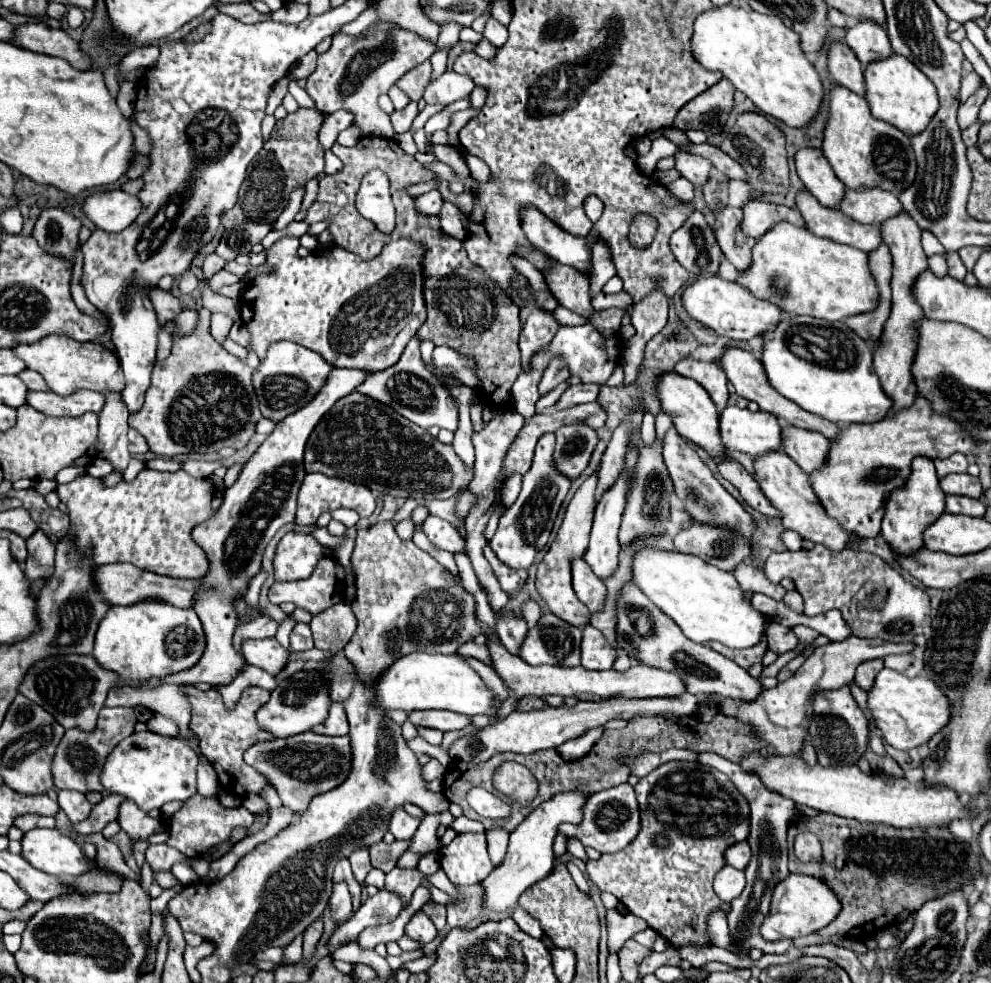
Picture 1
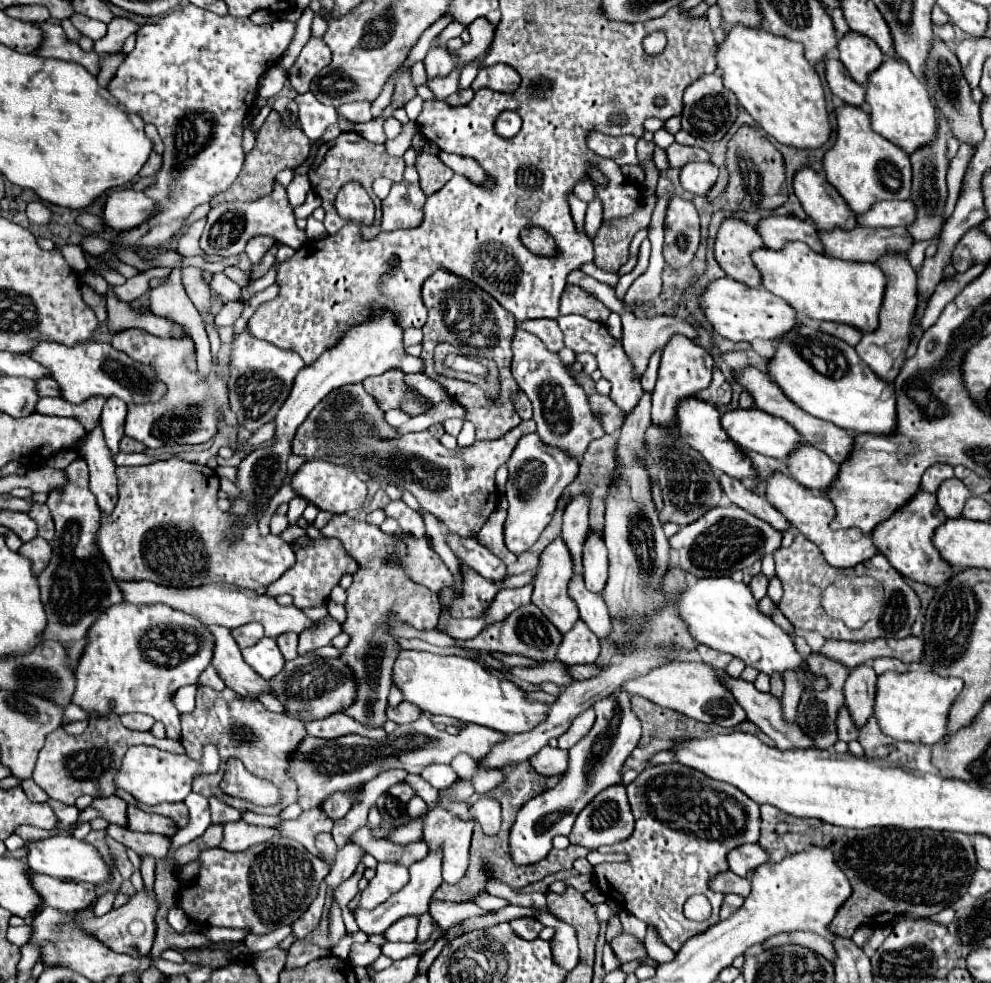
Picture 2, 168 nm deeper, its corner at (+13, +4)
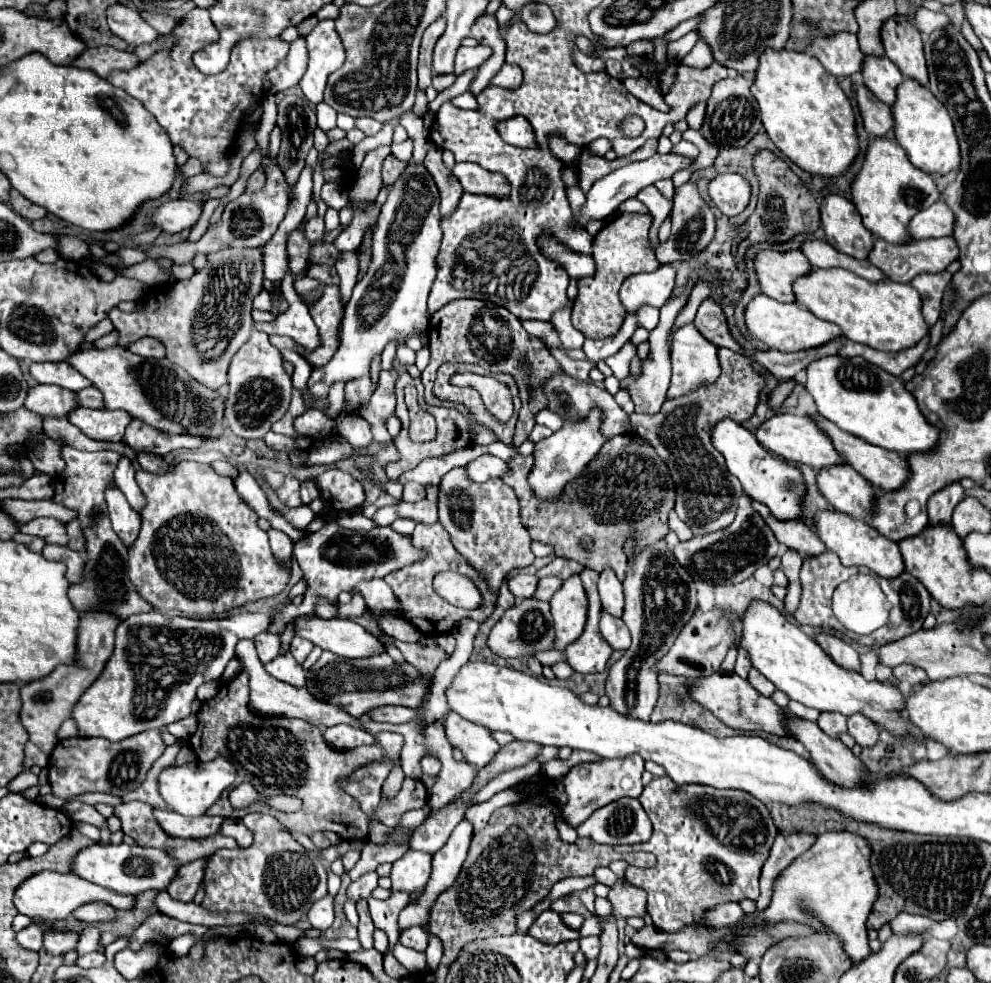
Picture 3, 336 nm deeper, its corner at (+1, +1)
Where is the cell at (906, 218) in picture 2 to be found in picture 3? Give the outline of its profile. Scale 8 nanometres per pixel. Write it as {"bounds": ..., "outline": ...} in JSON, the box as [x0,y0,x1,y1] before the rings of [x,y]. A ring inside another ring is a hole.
{"bounds":[908,202,954,238],"outline":[[[934,202],[932,206],[920,210],[908,224],[910,238],[938,238],[950,236],[954,228],[954,214],[944,202]]]}

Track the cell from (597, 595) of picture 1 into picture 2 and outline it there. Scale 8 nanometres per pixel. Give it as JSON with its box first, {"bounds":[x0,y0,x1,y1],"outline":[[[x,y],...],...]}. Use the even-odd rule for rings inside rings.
{"bounds":[570,575,612,639],"outline":[[[574,575],[570,581],[570,597],[576,601],[576,605],[580,609],[580,619],[590,627],[590,631],[598,639],[608,637],[612,631],[612,621],[610,621],[602,595],[590,593],[584,587],[584,579],[580,575]]]}

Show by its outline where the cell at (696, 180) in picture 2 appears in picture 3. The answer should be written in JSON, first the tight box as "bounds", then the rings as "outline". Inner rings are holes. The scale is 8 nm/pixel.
{"bounds":[708,174,750,216],"outline":[[[718,174],[708,182],[708,194],[722,214],[736,216],[750,200],[750,184],[740,174]]]}

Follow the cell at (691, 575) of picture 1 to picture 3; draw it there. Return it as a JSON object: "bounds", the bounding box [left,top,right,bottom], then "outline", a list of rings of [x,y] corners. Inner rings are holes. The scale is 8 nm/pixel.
{"bounds":[738,600,922,740],"outline":[[[752,600],[744,616],[740,616],[738,620],[742,624],[738,648],[746,650],[752,666],[758,668],[778,690],[788,694],[788,698],[822,712],[840,712],[846,716],[862,712],[880,728],[890,730],[894,736],[912,734],[922,740],[922,734],[914,730],[914,726],[910,726],[906,718],[902,718],[904,696],[898,688],[878,680],[868,682],[858,672],[842,670],[830,660],[828,654],[822,652],[814,638],[806,636],[772,604],[764,600]]]}

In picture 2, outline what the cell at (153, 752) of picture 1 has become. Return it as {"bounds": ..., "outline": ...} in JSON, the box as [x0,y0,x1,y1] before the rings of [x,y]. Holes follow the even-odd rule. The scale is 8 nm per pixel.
{"bounds":[116,745,222,805],"outline":[[[134,745],[128,749],[122,769],[116,775],[116,787],[126,789],[134,799],[146,803],[146,805],[158,805],[158,803],[180,803],[186,799],[186,795],[192,791],[192,783],[198,775],[210,775],[218,773],[222,767],[218,749],[214,745],[206,745],[202,759],[192,761],[188,755],[174,755],[168,751],[160,751],[156,747],[146,745]]]}

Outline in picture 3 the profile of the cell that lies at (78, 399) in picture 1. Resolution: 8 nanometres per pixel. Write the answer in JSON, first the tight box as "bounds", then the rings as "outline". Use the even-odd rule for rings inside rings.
{"bounds":[66,408,130,442],"outline":[[[76,408],[66,418],[74,426],[78,426],[86,436],[108,442],[120,442],[130,422],[130,414],[126,414],[126,410]]]}

